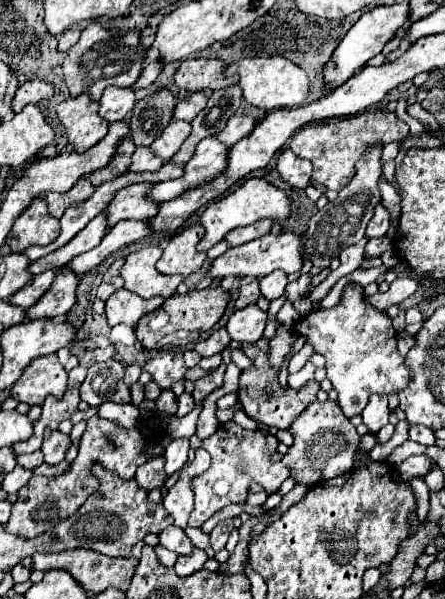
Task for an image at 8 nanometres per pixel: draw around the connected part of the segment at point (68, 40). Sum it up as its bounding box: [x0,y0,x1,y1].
[58,30,80,52]

